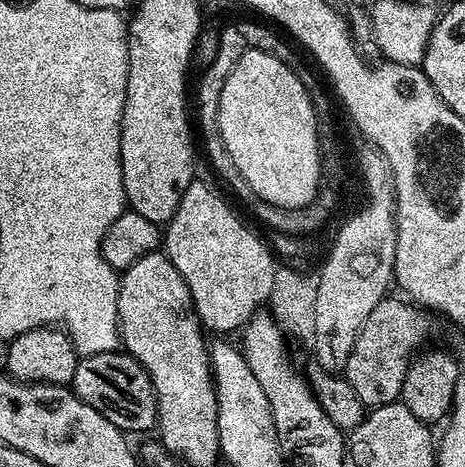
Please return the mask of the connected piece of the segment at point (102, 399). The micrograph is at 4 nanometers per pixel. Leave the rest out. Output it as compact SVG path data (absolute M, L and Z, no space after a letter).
M128 353L88 354L79 357L72 389L77 398L84 400L84 404L92 404L100 416L124 432L134 435L141 430L153 431L157 427L158 401L150 377L146 369Z

